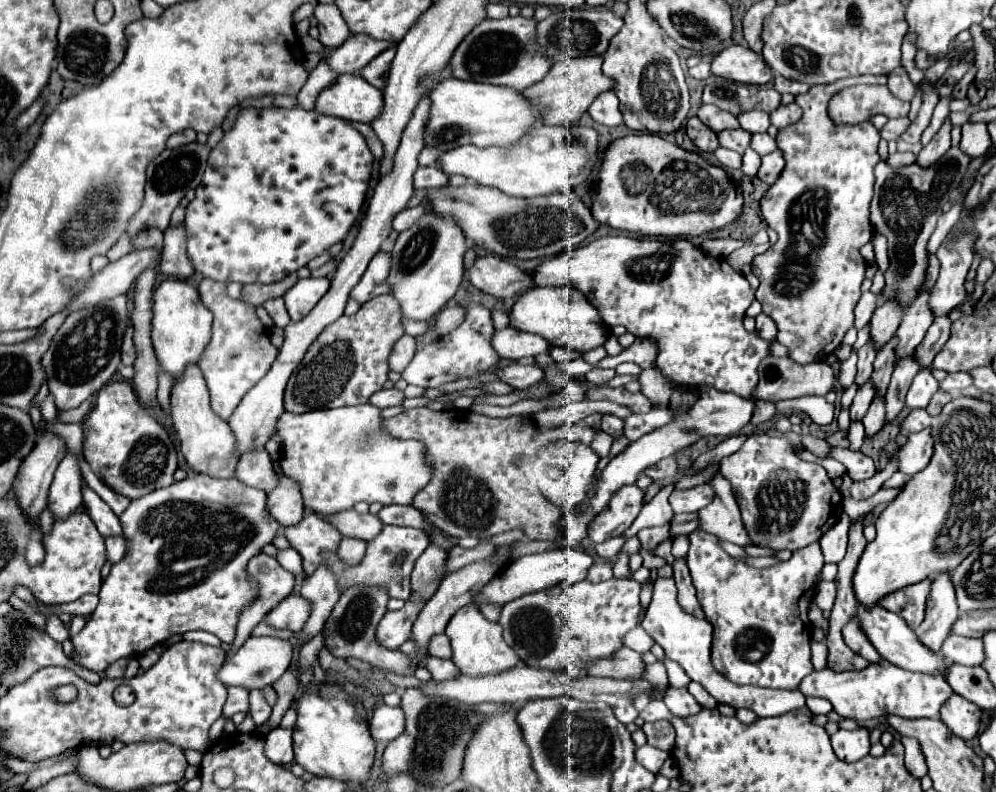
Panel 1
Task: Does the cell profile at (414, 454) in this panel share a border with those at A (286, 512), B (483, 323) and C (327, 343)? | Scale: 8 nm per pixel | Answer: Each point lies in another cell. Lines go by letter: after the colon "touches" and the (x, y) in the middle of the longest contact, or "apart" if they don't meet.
A: touches (297, 483)
B: apart
C: touches (325, 408)

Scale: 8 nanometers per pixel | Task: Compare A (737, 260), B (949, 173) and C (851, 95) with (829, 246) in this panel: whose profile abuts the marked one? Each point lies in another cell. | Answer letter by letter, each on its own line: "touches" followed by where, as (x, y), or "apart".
A: touches (760, 253)
B: touches (873, 196)
C: touches (839, 92)

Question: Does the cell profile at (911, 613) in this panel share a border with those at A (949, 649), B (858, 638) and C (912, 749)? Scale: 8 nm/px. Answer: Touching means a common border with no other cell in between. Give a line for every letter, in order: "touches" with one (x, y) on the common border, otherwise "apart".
A: apart
B: apart
C: apart

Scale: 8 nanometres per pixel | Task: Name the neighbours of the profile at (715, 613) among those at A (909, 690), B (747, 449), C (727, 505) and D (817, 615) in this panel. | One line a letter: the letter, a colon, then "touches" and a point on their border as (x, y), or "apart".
A: touches (803, 678)
B: touches (805, 546)
C: touches (710, 533)
D: touches (807, 614)

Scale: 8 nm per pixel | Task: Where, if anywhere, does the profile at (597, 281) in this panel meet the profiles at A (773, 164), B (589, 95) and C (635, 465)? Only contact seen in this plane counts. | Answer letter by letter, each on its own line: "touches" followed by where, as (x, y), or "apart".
A: apart
B: apart
C: touches (724, 391)

